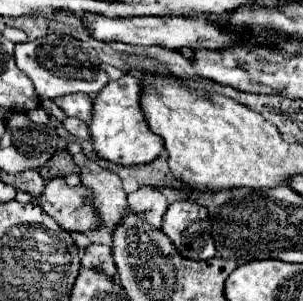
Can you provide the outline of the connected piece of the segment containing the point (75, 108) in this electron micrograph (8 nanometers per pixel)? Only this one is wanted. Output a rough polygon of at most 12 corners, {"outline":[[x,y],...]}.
{"outline":[[83,92],[55,102],[67,116],[83,122],[93,118],[93,98]]}

